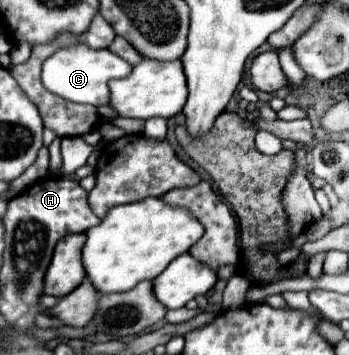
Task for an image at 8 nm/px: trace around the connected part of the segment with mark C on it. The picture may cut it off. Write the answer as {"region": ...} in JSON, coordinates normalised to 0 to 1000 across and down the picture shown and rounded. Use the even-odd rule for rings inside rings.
{"region":[[[226,118],[215,130],[169,135],[152,158],[123,175],[123,242],[152,265],[226,293],[295,299],[312,287],[312,248],[307,231],[324,220],[358,220],[375,208],[375,186],[324,152],[318,141],[266,141],[249,124]],[[272,287],[272,293],[266,293]]]}

